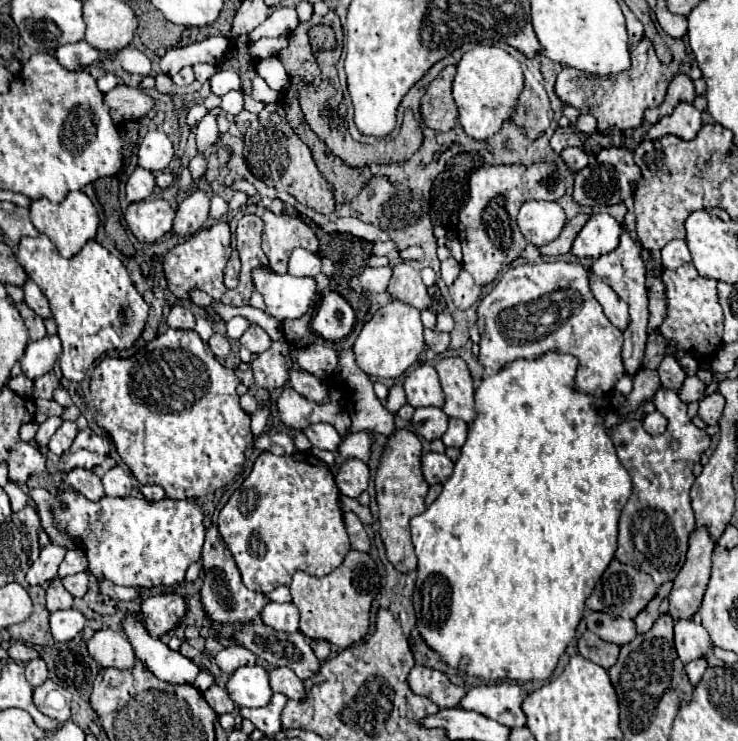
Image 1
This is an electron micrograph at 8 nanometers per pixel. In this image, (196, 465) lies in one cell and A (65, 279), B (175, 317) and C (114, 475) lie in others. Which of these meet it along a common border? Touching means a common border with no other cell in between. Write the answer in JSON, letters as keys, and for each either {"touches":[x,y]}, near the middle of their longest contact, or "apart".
{"A":{"touches":[93,367]},"B":{"touches":[179,329]},"C":{"touches":[131,473]}}

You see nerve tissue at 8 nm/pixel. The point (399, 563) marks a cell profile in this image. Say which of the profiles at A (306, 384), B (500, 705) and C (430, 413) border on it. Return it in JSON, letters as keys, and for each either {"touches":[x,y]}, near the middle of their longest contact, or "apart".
{"A":"apart","B":"apart","C":{"touches":[413,432]}}

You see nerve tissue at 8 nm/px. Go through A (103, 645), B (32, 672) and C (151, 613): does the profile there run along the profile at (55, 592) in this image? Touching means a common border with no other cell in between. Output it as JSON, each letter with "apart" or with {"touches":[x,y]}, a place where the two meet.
{"A":"apart","B":"apart","C":"apart"}

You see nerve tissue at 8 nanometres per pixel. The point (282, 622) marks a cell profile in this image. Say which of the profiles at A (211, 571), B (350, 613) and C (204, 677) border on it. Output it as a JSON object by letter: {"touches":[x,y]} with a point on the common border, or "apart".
{"A":{"touches":[262,608]},"B":{"touches":[298,612]},"C":"apart"}

